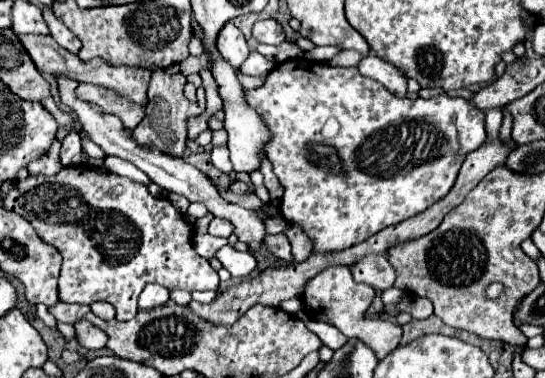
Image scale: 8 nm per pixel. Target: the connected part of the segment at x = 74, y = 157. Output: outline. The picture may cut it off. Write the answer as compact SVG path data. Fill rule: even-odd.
M69 131L69 135L61 143L61 163L65 167L73 167L81 163L81 139L77 131Z

